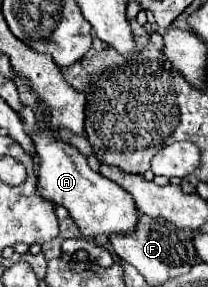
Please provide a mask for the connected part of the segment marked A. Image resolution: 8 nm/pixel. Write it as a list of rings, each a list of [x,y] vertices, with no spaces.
[[[41,125],[39,131],[33,133],[33,143],[41,159],[37,193],[45,199],[51,199],[57,205],[63,205],[69,211],[71,219],[75,221],[83,237],[91,239],[97,235],[113,235],[113,233],[131,235],[135,231],[139,219],[137,207],[133,207],[133,197],[123,187],[91,171],[87,159],[75,147],[51,137],[49,127]]]

